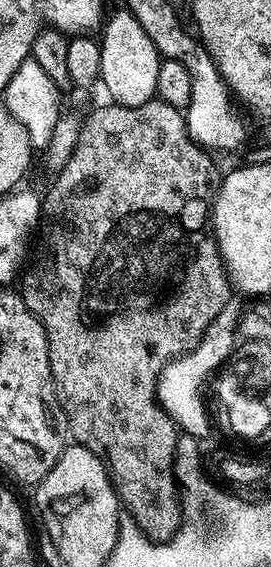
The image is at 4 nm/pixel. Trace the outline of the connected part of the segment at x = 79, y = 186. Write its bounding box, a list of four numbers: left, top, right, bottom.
[21,98,233,541]

